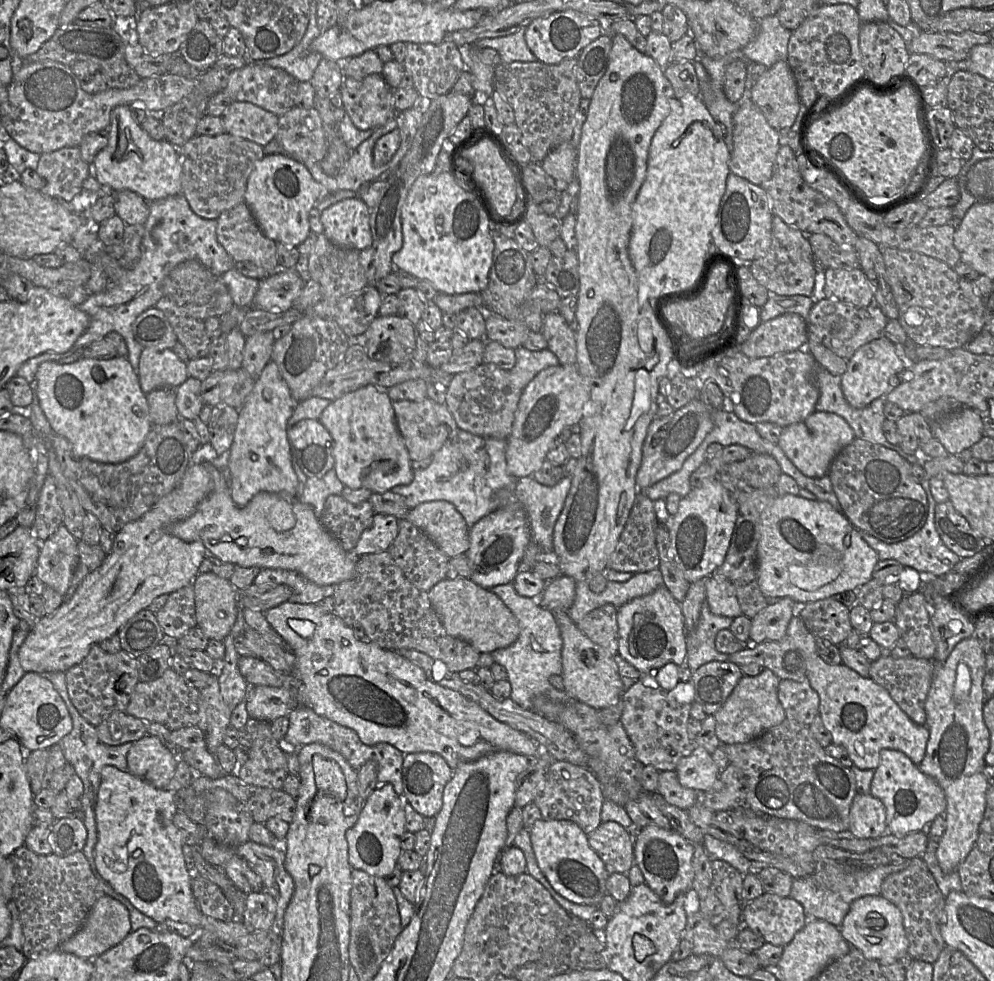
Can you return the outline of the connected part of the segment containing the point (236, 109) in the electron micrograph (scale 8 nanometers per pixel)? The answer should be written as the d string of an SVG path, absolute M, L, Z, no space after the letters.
M247 102L232 103L222 116L225 133L264 147L275 139L279 116Z

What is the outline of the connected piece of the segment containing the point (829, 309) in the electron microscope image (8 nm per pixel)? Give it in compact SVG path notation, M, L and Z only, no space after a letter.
M825 298L815 301L809 313L807 319L808 339L809 333L812 333L834 354L845 360L849 360L861 346L883 337L888 320L875 302L869 306L857 307L850 303Z

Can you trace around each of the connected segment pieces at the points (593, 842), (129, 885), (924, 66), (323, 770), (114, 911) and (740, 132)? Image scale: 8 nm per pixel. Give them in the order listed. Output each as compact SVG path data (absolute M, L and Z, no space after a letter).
M602 822L588 835L588 841L592 849L603 861L609 874L625 874L635 864L634 861L634 834L617 822Z
M105 766L101 771L95 817L97 823L97 843L94 850L96 872L112 888L146 916L157 923L173 920L191 924L216 935L223 942L236 946L238 941L251 932L251 928L242 921L223 922L204 915L198 907L192 892L191 876L187 868L183 841L178 827L174 823L177 812L177 793L167 788L156 788L152 784L114 766Z
M911 53L905 70L916 82L923 86L934 86L948 74L948 63L931 55Z
M319 755L314 756L313 765L318 790L343 802L347 797L347 784L340 768Z
M105 895L89 910L82 928L59 949L85 959L94 959L119 944L132 931L129 911Z
M749 98L739 102L733 116L733 151L731 155L731 171L755 185L762 185L772 175L776 156L781 147L779 132L766 120L760 109Z

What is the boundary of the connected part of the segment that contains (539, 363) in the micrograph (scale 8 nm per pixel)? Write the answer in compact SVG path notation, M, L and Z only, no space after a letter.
M524 347L514 349L516 362L509 371L514 384L523 390L528 383L543 369L559 365L557 356L548 349L531 351Z

